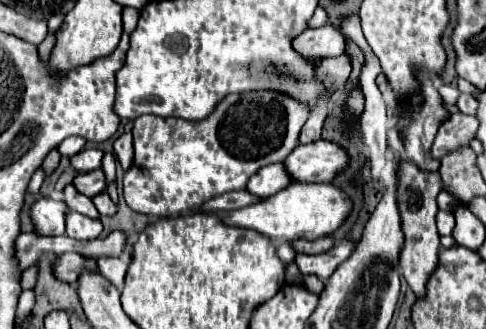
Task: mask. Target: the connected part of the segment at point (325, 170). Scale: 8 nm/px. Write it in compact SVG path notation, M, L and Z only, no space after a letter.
M319 139L309 145L299 145L287 159L287 173L295 181L329 183L349 167L351 159L345 147L333 141Z

